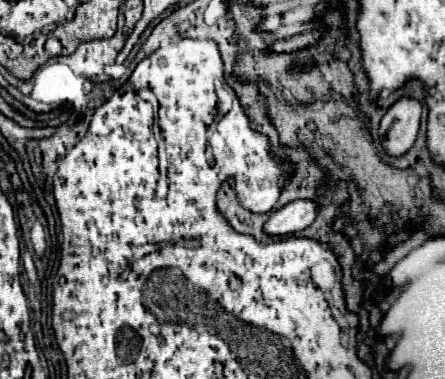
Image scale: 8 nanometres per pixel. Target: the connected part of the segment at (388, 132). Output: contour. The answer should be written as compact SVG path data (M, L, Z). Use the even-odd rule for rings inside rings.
M402 96L390 106L380 122L380 134L384 134L384 148L388 154L402 156L412 148L420 128L420 114L422 104L416 98Z

